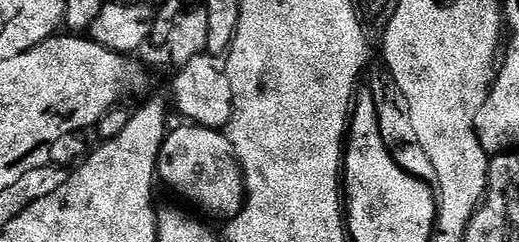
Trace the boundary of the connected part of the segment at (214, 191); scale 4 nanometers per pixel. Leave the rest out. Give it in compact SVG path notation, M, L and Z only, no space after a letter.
M183 124L167 135L158 155L157 177L176 194L208 212L224 219L235 216L245 200L242 168L229 140L217 129Z

